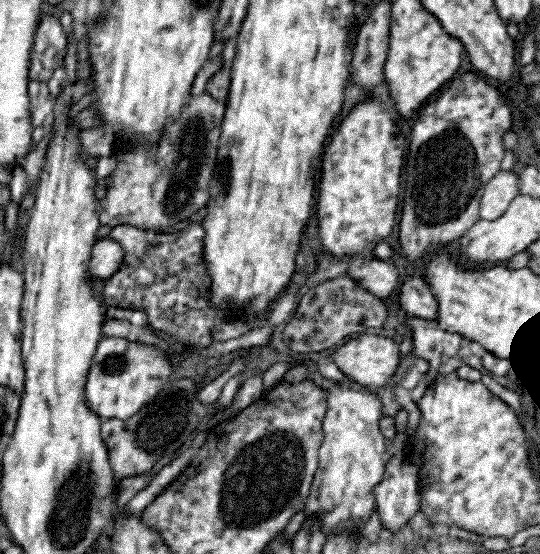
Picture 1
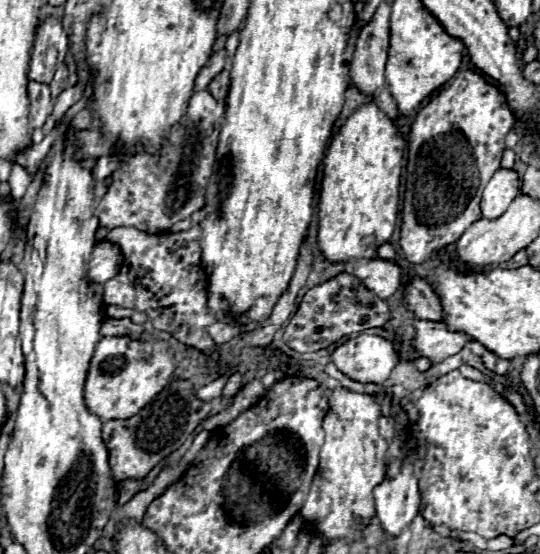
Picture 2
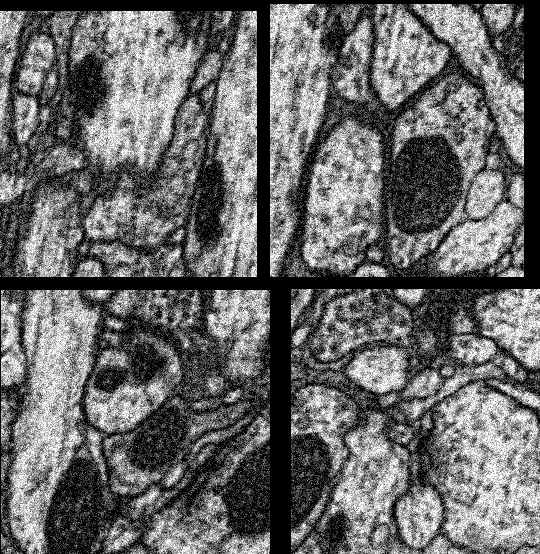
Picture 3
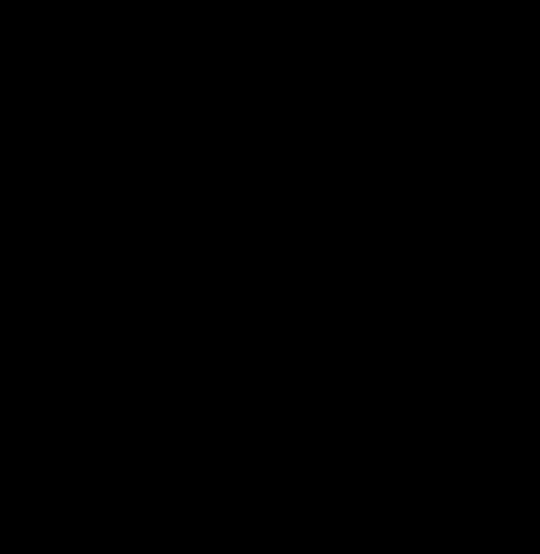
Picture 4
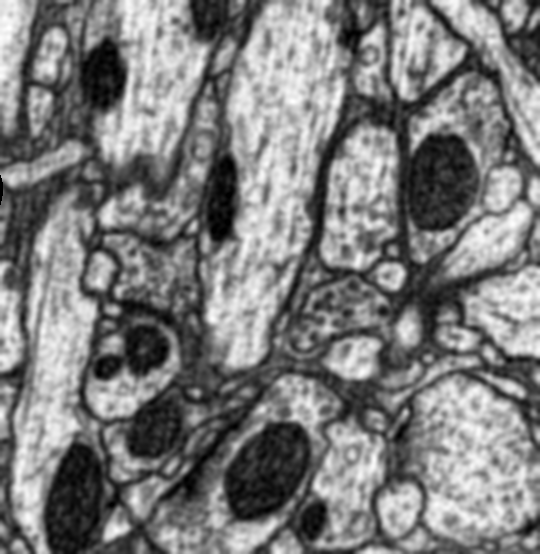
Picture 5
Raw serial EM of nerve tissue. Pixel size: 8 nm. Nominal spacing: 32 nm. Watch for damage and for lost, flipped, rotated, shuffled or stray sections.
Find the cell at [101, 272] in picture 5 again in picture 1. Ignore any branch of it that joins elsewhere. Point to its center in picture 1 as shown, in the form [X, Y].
[106, 257]

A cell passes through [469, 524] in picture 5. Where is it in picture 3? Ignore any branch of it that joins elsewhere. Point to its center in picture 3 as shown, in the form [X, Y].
[491, 460]

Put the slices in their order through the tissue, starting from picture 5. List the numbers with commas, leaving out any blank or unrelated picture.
5, 3, 2, 1

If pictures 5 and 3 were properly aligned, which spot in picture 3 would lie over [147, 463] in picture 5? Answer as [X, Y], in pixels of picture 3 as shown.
[147, 476]

